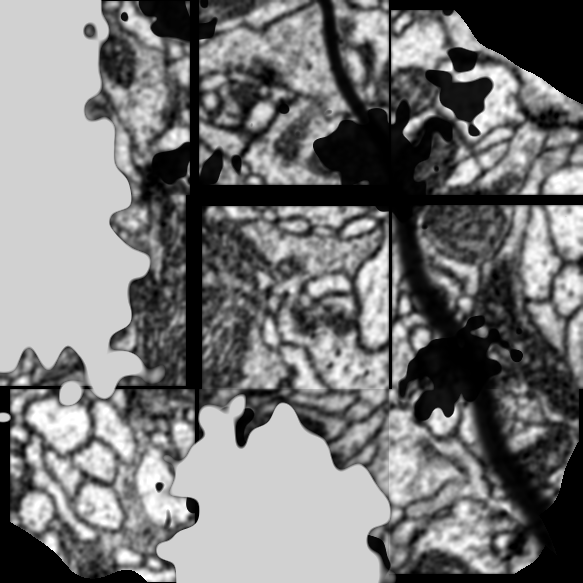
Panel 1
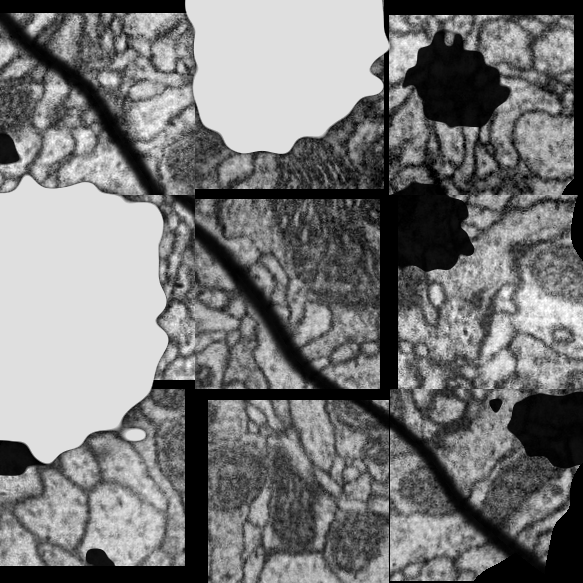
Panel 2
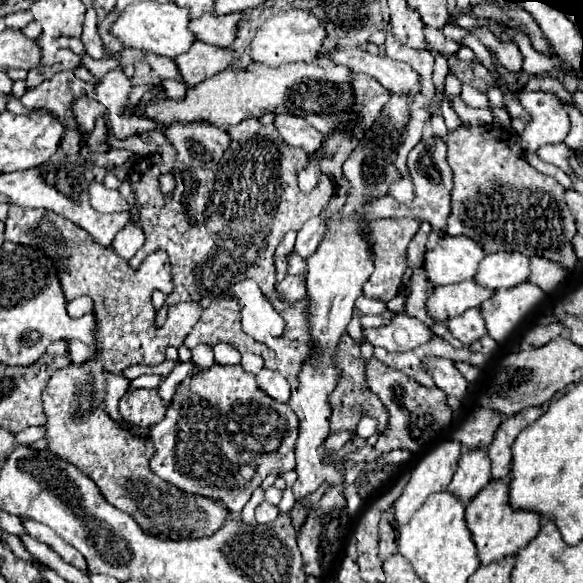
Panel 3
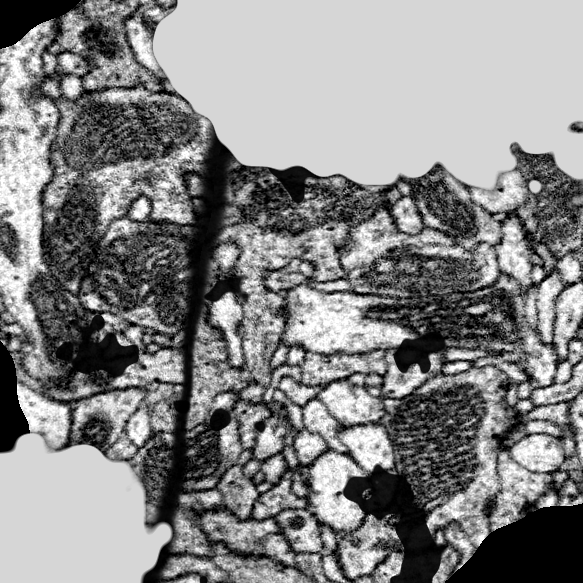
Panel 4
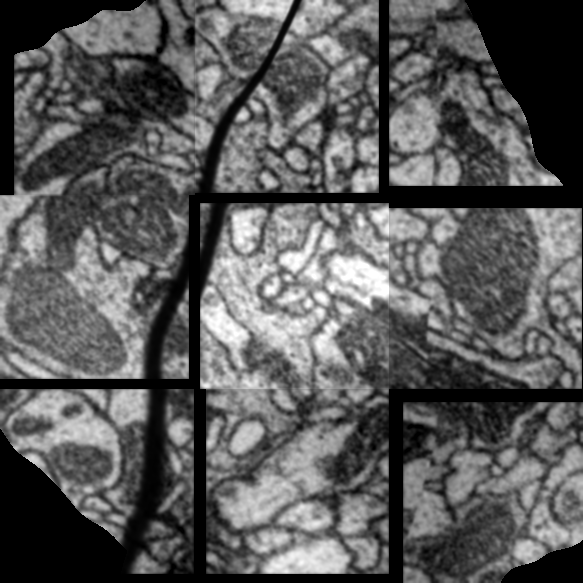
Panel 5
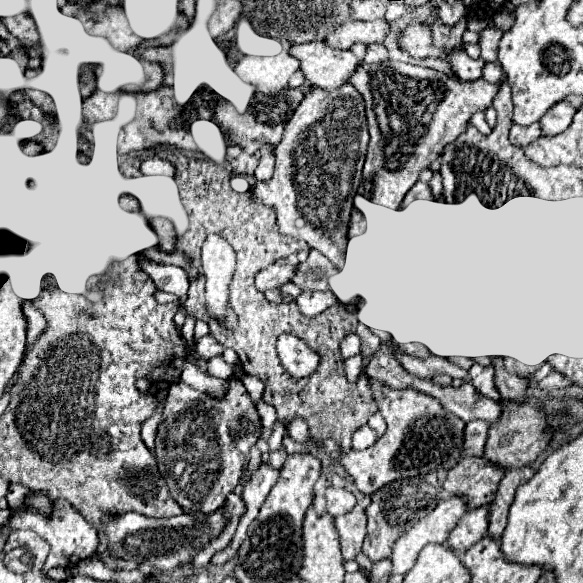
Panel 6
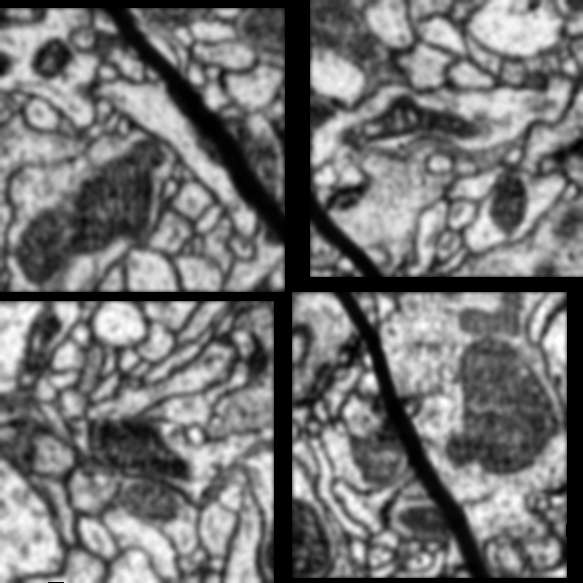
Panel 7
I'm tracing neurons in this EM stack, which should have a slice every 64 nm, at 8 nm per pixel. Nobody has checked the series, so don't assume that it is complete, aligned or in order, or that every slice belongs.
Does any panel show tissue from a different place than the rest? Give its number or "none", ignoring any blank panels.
none

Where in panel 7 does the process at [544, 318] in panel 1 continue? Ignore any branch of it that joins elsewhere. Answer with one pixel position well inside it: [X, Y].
[91, 489]

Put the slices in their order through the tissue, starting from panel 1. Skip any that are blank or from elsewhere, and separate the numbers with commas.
1, 2, 3, 4, 5, 6, 7

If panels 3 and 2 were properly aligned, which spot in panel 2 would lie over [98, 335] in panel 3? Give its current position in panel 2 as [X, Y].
[492, 333]

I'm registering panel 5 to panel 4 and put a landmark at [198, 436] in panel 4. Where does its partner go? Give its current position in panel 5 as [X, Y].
[276, 105]

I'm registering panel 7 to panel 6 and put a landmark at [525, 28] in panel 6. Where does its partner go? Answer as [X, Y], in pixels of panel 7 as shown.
[86, 24]

